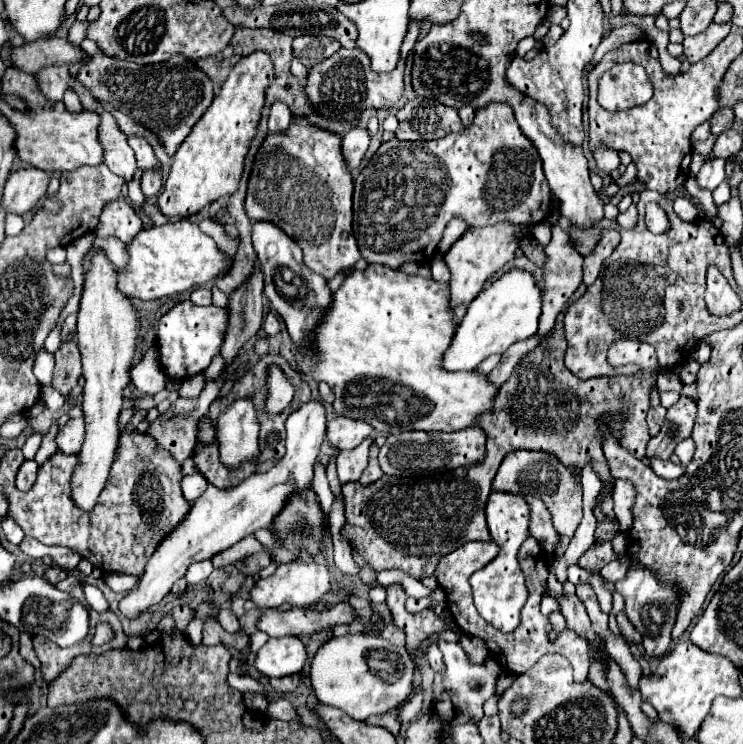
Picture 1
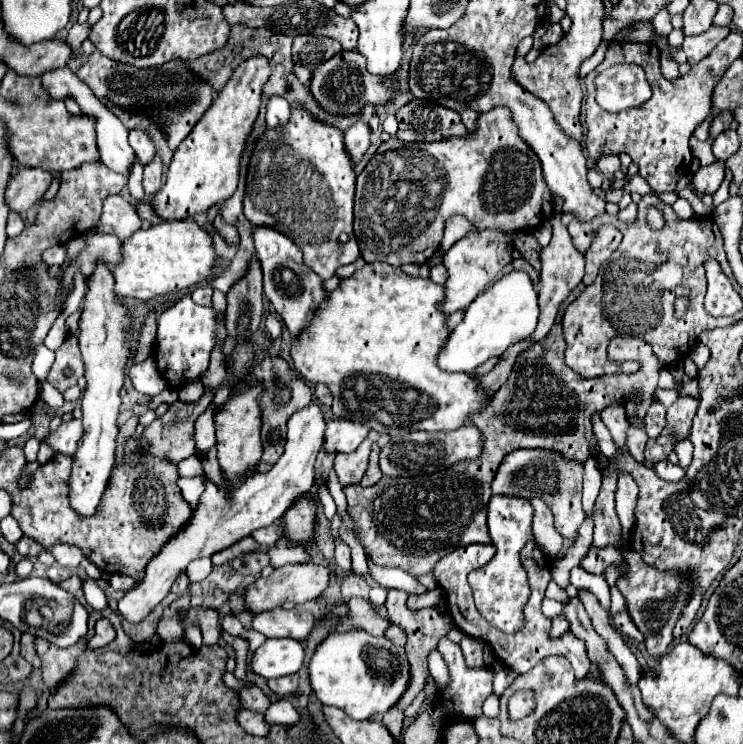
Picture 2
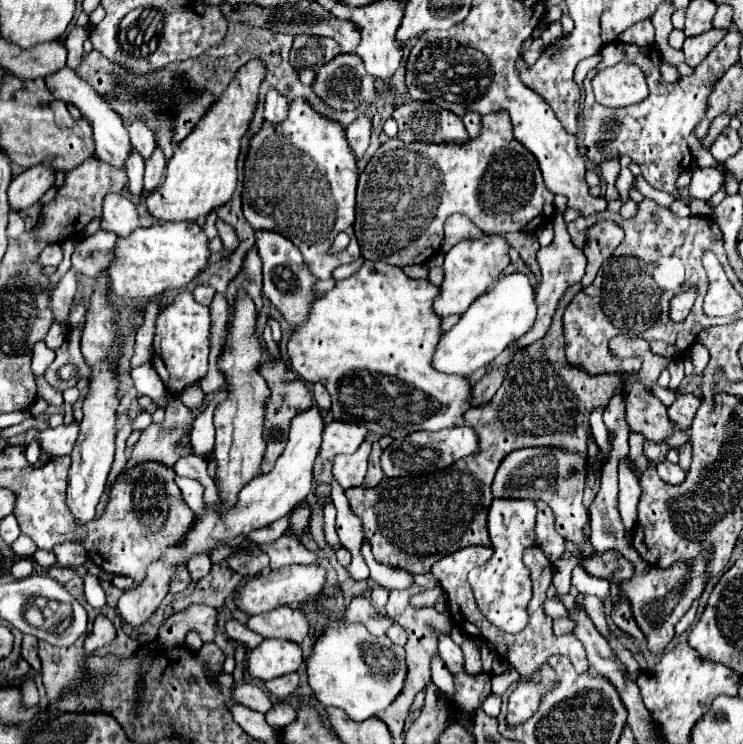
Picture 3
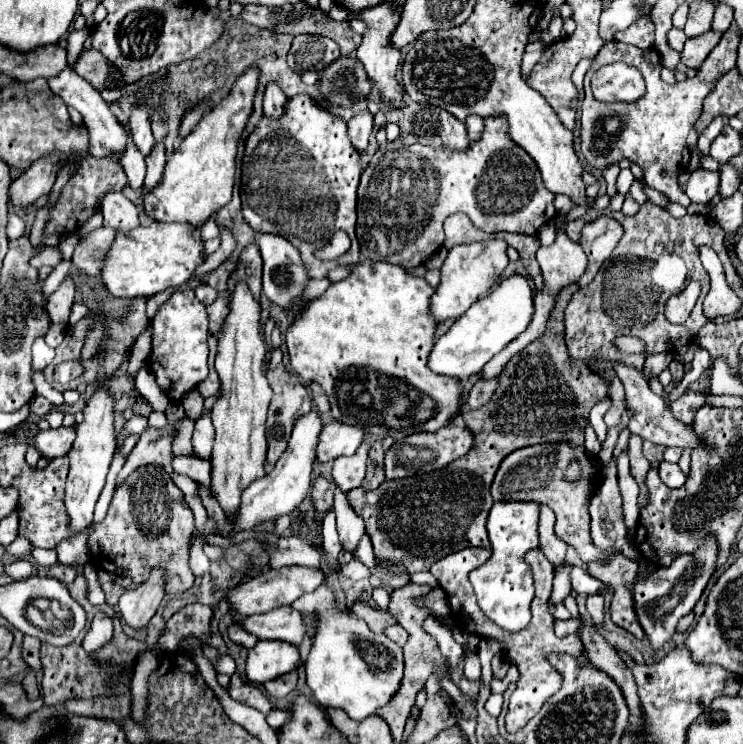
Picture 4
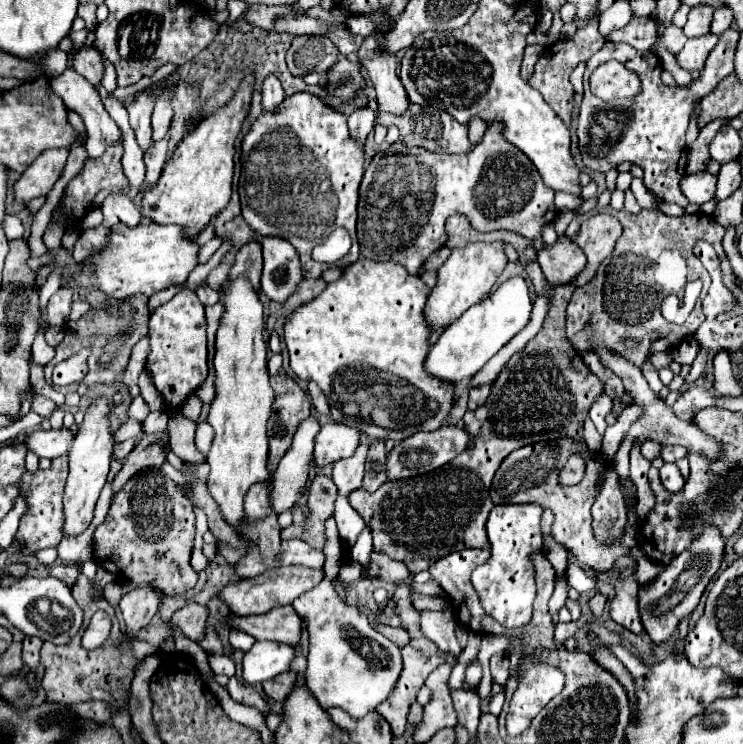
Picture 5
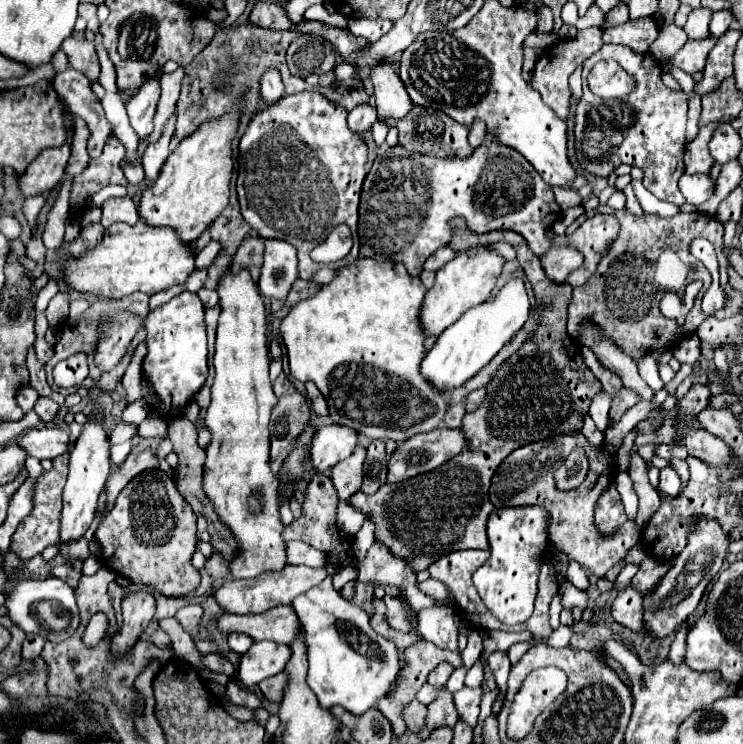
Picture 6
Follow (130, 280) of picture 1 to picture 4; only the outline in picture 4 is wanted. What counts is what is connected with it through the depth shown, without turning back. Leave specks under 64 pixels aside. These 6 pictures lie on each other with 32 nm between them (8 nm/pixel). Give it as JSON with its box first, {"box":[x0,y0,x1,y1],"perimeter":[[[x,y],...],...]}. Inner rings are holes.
{"box":[102,222,204,298],"perimeter":[[[152,222],[150,226],[138,226],[128,234],[116,232],[116,240],[102,270],[102,282],[106,290],[118,298],[152,298],[166,288],[178,290],[188,284],[204,258],[204,240],[198,228],[190,228],[190,224]]]}

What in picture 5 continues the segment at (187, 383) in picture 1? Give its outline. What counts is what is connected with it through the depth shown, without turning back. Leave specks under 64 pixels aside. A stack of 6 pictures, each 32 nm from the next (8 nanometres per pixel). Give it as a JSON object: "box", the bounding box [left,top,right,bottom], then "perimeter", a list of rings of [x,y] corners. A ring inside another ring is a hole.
{"box":[182,394,202,422],"perimeter":[[[190,394],[190,396],[184,400],[184,404],[182,404],[182,414],[184,414],[186,418],[194,420],[194,422],[198,422],[200,410],[202,410],[202,402],[200,402],[200,398],[198,398],[196,394]]]}

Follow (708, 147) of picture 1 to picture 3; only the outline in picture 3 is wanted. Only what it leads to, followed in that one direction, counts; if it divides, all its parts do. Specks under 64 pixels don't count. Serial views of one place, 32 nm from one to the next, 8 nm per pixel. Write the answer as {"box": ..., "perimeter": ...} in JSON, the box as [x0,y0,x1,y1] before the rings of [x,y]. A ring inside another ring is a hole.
{"box":[688,132,718,168],"perimeter":[[[694,132],[688,137],[688,146],[699,167],[707,168],[718,165],[718,162],[711,155],[710,150],[703,147],[701,142],[696,139]]]}

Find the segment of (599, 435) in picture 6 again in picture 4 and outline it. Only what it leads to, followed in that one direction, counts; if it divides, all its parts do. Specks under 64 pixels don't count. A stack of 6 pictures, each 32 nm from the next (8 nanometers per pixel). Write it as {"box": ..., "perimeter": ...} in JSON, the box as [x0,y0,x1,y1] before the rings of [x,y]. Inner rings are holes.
{"box":[585,423,601,456],"perimeter":[[[588,423],[586,426],[585,434],[585,448],[590,456],[596,456],[601,450],[601,444],[597,439],[597,436],[592,428],[591,424]]]}

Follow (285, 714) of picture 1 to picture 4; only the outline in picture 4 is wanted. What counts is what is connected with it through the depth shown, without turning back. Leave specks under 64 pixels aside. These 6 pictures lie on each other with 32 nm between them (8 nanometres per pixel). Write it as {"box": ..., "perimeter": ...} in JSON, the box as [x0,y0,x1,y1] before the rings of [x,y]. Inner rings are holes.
{"box":[266,708,290,728],"perimeter":[[[272,708],[266,716],[266,722],[272,726],[272,728],[280,728],[284,726],[286,722],[290,720],[290,710],[278,710],[278,708]]]}

